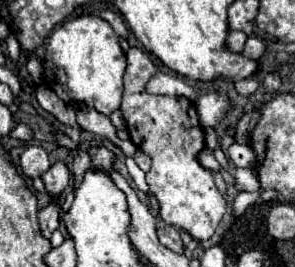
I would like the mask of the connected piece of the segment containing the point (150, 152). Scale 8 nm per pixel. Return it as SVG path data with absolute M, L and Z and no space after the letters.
M137 46L127 50L125 92L121 100L123 120L133 144L151 158L147 184L149 192L159 202L159 216L167 224L187 230L195 240L205 242L217 230L227 202L219 194L213 174L199 162L199 154L205 148L205 132L201 128L195 104L183 96L171 98L147 92L147 82L157 72L159 70L147 52Z

